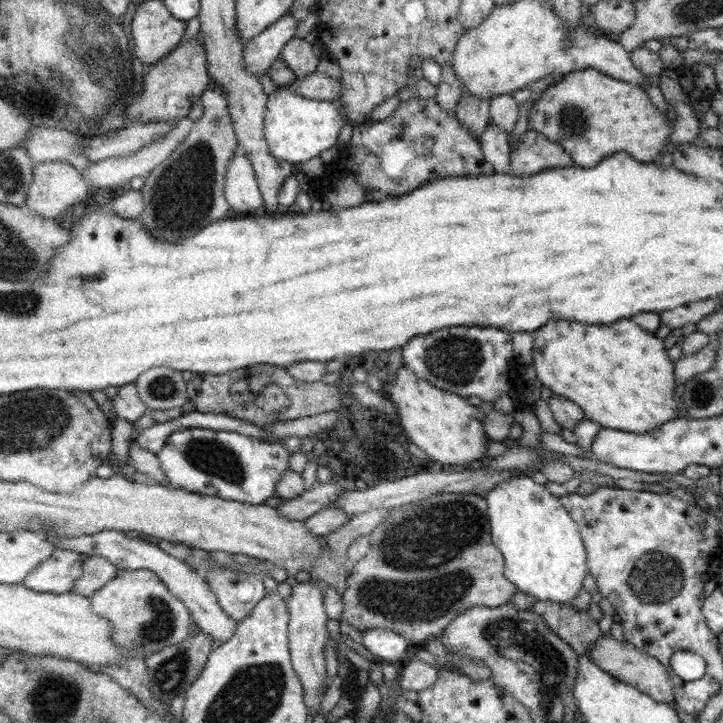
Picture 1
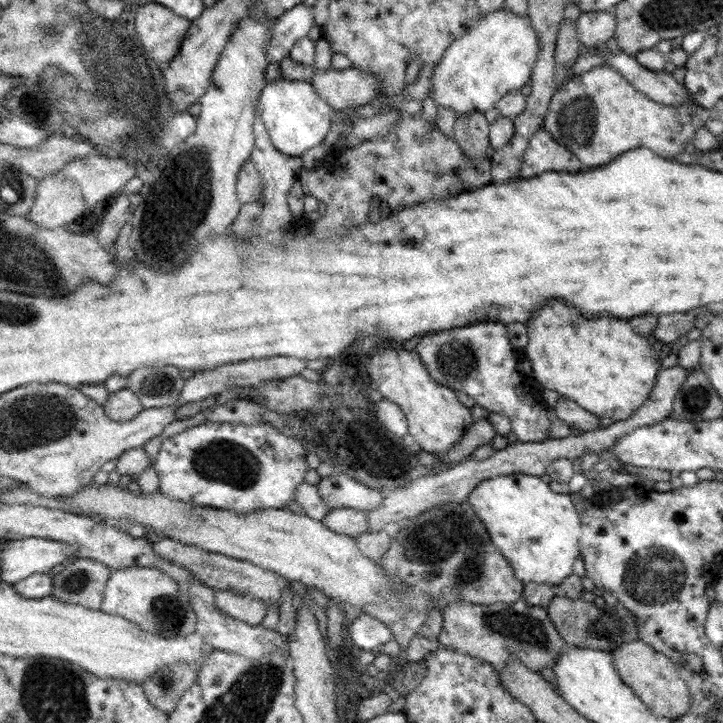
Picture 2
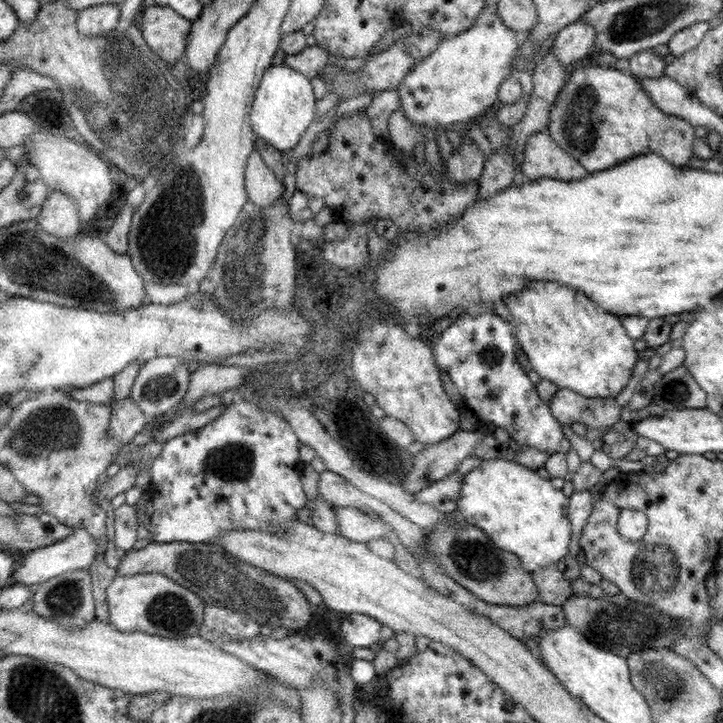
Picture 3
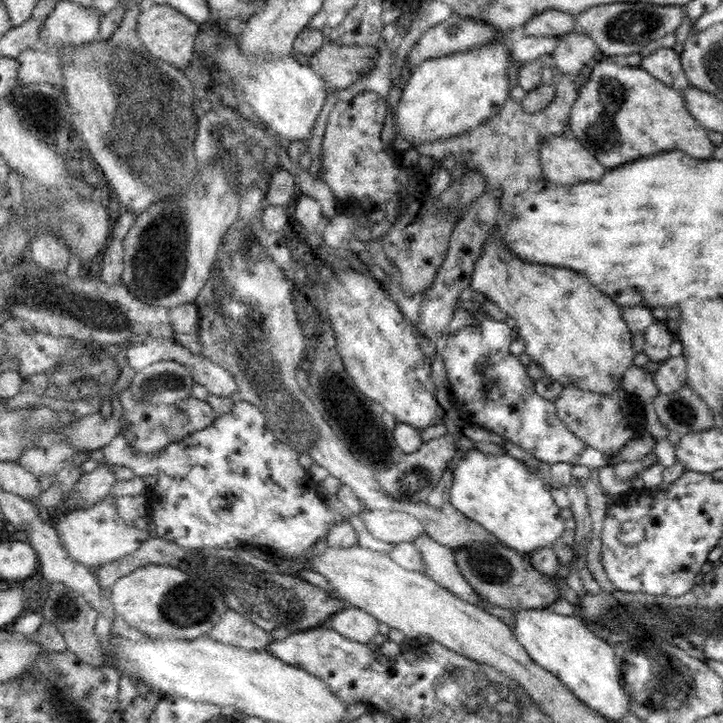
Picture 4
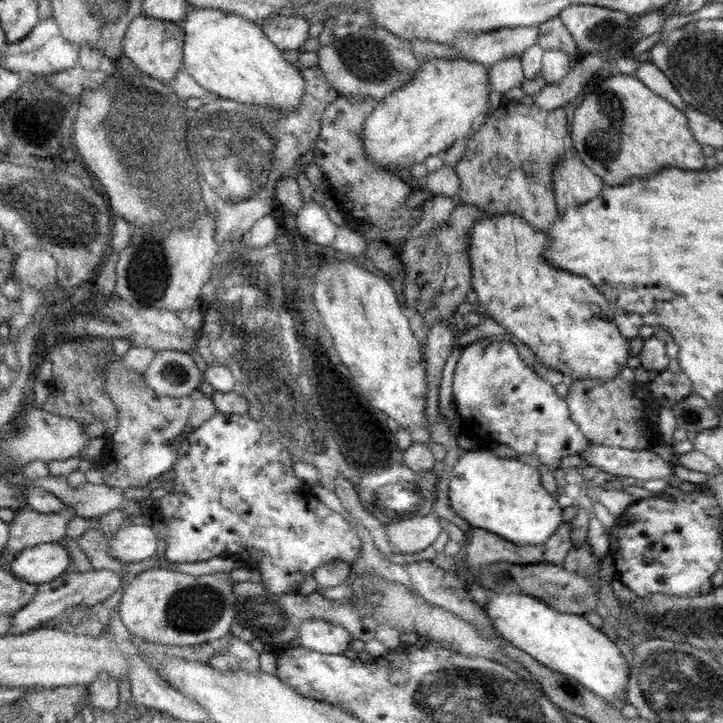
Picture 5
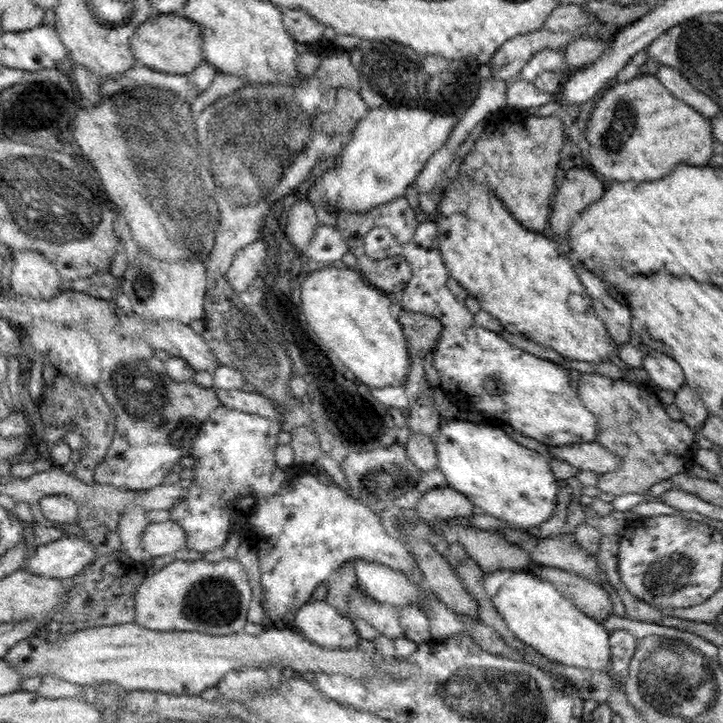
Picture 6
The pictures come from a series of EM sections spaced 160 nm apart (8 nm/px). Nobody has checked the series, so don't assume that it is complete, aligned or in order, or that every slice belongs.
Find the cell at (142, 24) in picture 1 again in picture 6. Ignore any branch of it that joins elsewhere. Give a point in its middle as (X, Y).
(166, 44)

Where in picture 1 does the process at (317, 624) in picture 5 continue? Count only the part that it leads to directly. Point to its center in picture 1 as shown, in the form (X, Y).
(386, 645)

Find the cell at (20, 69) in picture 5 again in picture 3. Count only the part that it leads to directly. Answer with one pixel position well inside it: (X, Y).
(95, 21)

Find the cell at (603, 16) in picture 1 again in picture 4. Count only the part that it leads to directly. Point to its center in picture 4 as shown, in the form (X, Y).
(569, 56)

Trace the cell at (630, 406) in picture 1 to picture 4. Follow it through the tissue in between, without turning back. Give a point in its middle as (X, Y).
(578, 336)

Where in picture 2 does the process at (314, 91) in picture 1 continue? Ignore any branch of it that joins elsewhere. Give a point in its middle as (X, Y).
(352, 88)

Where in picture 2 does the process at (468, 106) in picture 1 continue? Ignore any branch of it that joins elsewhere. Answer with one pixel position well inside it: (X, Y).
(471, 131)

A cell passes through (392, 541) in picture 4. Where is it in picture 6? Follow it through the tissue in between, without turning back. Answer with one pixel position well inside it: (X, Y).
(444, 504)

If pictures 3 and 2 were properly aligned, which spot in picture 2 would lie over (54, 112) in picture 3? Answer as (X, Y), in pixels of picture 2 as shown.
(42, 111)

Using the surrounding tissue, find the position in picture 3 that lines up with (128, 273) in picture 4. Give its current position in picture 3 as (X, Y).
(133, 262)

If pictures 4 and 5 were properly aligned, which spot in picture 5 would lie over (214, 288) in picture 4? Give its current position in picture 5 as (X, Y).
(211, 282)

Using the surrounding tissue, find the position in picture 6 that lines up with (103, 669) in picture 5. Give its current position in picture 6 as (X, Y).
(107, 668)

